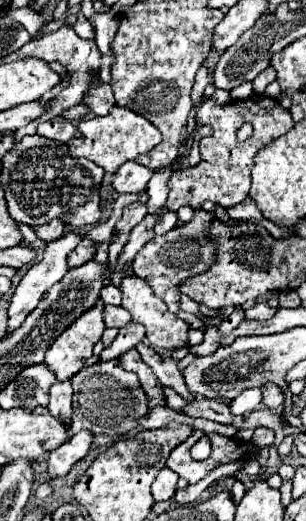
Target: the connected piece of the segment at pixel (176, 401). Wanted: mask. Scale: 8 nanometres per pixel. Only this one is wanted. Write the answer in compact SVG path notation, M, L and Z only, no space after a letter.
M167 387L168 390L163 390L166 399L167 399L167 406L171 409L181 412L182 408L187 404L179 394L177 394L172 388Z

